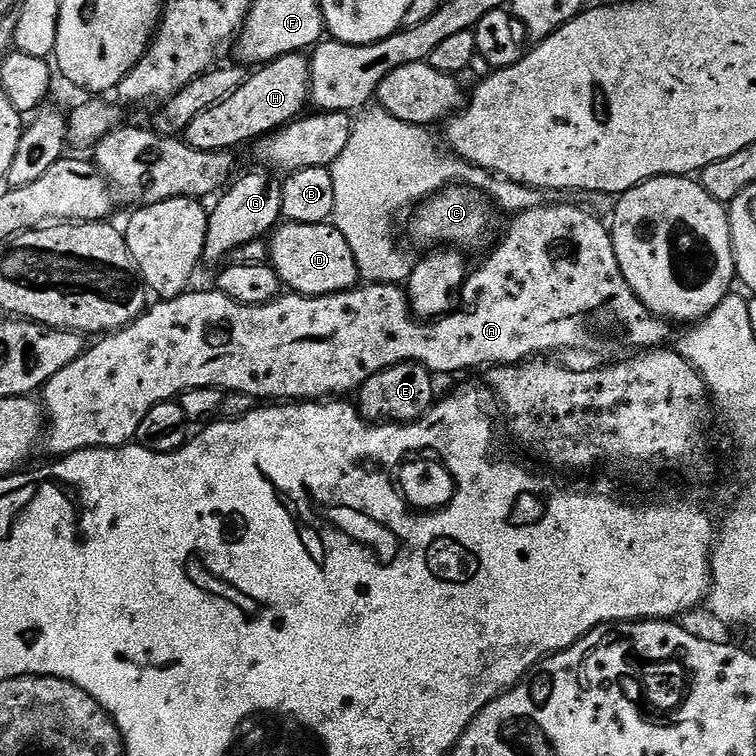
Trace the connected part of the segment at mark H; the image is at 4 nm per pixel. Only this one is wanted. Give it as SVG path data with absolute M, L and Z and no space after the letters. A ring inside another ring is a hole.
M304 52L279 56L277 60L257 67L253 72L256 73L245 78L242 86L234 90L234 94L210 110L198 114L198 118L190 122L182 136L191 148L203 152L236 150L239 144L244 144L247 140L259 141L284 125L291 124L305 111L304 107L309 107L312 65Z

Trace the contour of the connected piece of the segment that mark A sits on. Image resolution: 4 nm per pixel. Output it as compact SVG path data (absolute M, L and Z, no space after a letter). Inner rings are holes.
M548 202L542 208L519 213L513 219L516 221L509 226L508 233L501 238L500 245L489 254L488 261L477 272L475 269L464 281L462 307L431 322L425 322L412 315L412 308L408 305L408 293L398 284L368 282L363 286L350 289L349 292L335 292L329 296L281 294L270 303L258 306L246 306L234 302L223 296L219 290L211 290L212 292L189 290L180 296L175 296L173 300L160 300L153 303L138 319L127 324L125 328L97 339L100 341L93 348L91 345L77 360L70 362L70 366L58 370L58 374L54 374L54 378L48 380L42 389L42 395L44 395L42 408L46 413L46 435L43 437L42 444L45 444L53 452L51 455L56 458L69 456L72 452L81 452L87 448L123 448L125 444L135 441L138 426L142 418L146 418L149 410L159 404L175 401L181 393L193 388L219 388L224 394L241 392L256 397L260 402L320 402L325 398L343 397L345 395L343 392L355 393L371 376L395 364L421 364L426 366L429 372L439 374L439 372L464 372L467 368L485 367L484 369L487 369L489 366L501 364L523 364L524 361L539 357L541 354L572 352L575 348L585 348L588 352L596 352L599 348L606 347L608 343L632 348L628 350L651 350L667 345L669 325L659 316L654 315L634 294L634 290L630 288L630 282L626 282L618 264L618 254L614 252L609 225L605 221L603 224L595 216L597 213L592 212L587 212L576 204Z

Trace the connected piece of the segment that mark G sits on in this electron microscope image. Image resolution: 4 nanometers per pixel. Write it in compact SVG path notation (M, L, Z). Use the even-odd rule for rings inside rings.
M271 171L268 172L246 173L240 181L237 179L235 183L219 197L221 200L218 201L216 205L211 205L208 214L206 246L204 247L205 261L223 261L230 254L230 250L238 250L250 242L261 239L261 237L271 233L273 229L281 223L281 181L279 179L275 180L275 178L271 176L273 173Z

